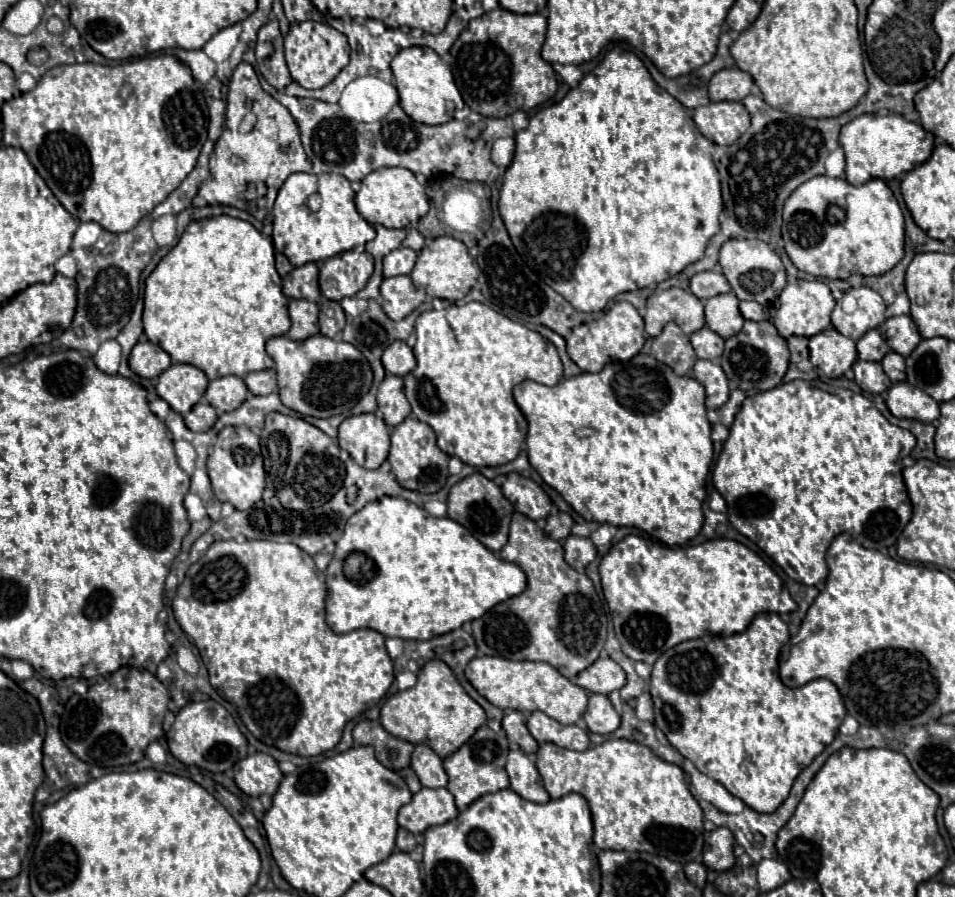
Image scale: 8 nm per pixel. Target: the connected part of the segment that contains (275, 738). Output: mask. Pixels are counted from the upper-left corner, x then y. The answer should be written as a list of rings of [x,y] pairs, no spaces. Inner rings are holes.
[[[249,539],[215,541],[207,553],[189,567],[173,599],[175,619],[195,641],[215,691],[237,709],[245,727],[259,741],[301,757],[313,757],[333,749],[345,725],[375,705],[395,679],[393,661],[385,651],[385,637],[381,633],[357,629],[337,635],[327,627],[323,569],[329,561],[327,551],[317,553],[313,561],[313,557],[297,545]]]

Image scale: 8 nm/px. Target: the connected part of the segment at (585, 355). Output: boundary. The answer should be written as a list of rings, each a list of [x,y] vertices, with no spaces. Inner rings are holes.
[[[621,301],[621,303],[615,303],[611,309],[607,309],[603,317],[575,327],[571,337],[567,339],[567,353],[583,371],[597,373],[607,363],[629,361],[641,351],[643,343],[645,343],[643,317],[637,313],[637,309],[631,303]]]

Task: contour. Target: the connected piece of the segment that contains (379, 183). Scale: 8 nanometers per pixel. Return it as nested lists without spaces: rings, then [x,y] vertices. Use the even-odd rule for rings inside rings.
[[[385,167],[381,171],[369,173],[361,181],[361,189],[355,197],[355,205],[365,221],[369,221],[371,225],[383,225],[387,229],[413,227],[429,211],[429,199],[425,195],[425,187],[405,167]]]

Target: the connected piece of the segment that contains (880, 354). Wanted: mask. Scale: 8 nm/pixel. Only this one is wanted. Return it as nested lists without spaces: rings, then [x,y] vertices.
[[[873,329],[873,331],[867,331],[857,341],[857,351],[859,351],[859,359],[863,361],[881,361],[889,353],[889,345],[881,337],[881,333]]]

